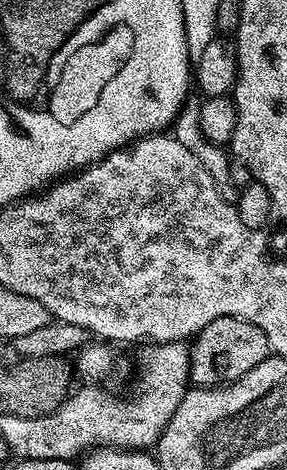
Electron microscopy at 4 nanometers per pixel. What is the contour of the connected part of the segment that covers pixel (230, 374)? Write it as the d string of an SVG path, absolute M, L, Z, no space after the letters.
M218 318L213 320L201 333L196 334L190 343L191 382L199 388L227 386L241 380L245 372L257 368L261 360L269 357L269 347L265 332L245 320Z

